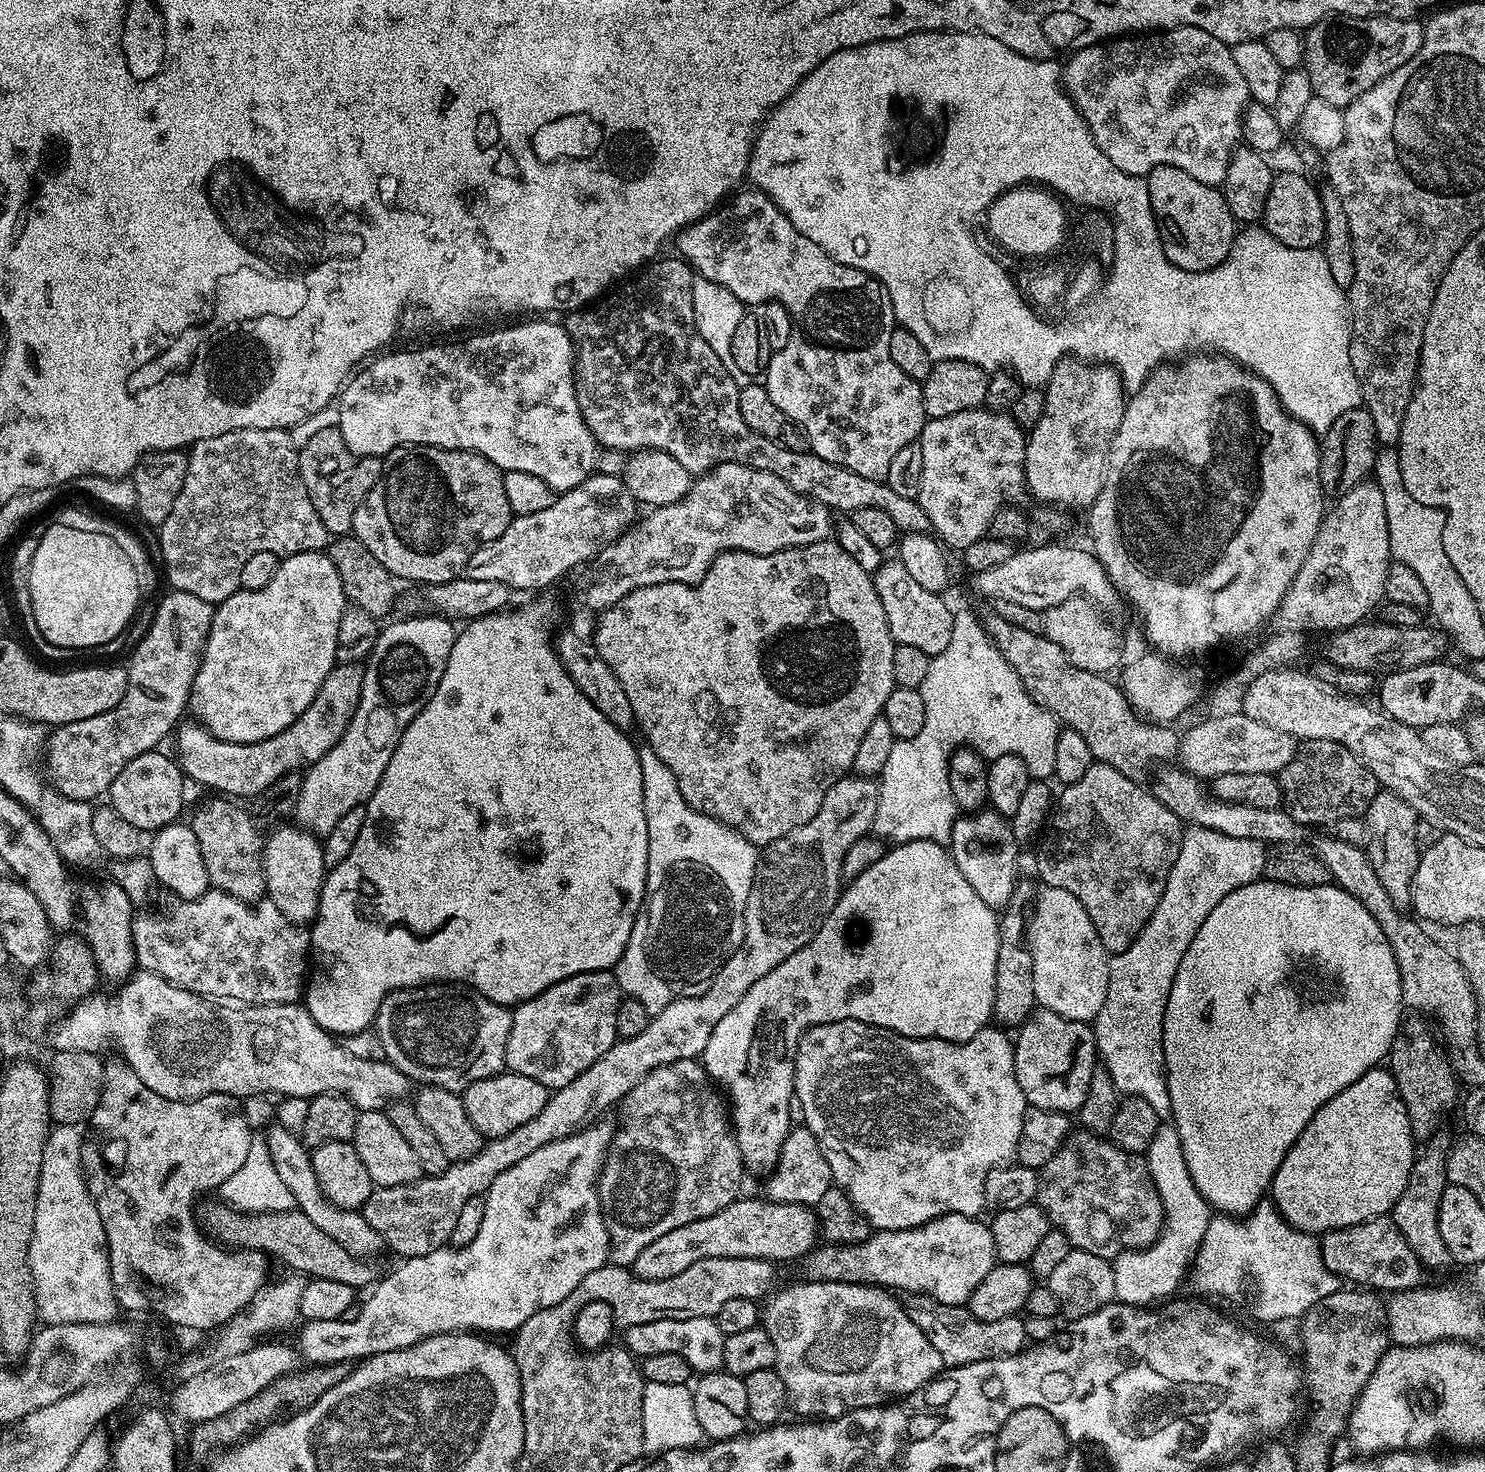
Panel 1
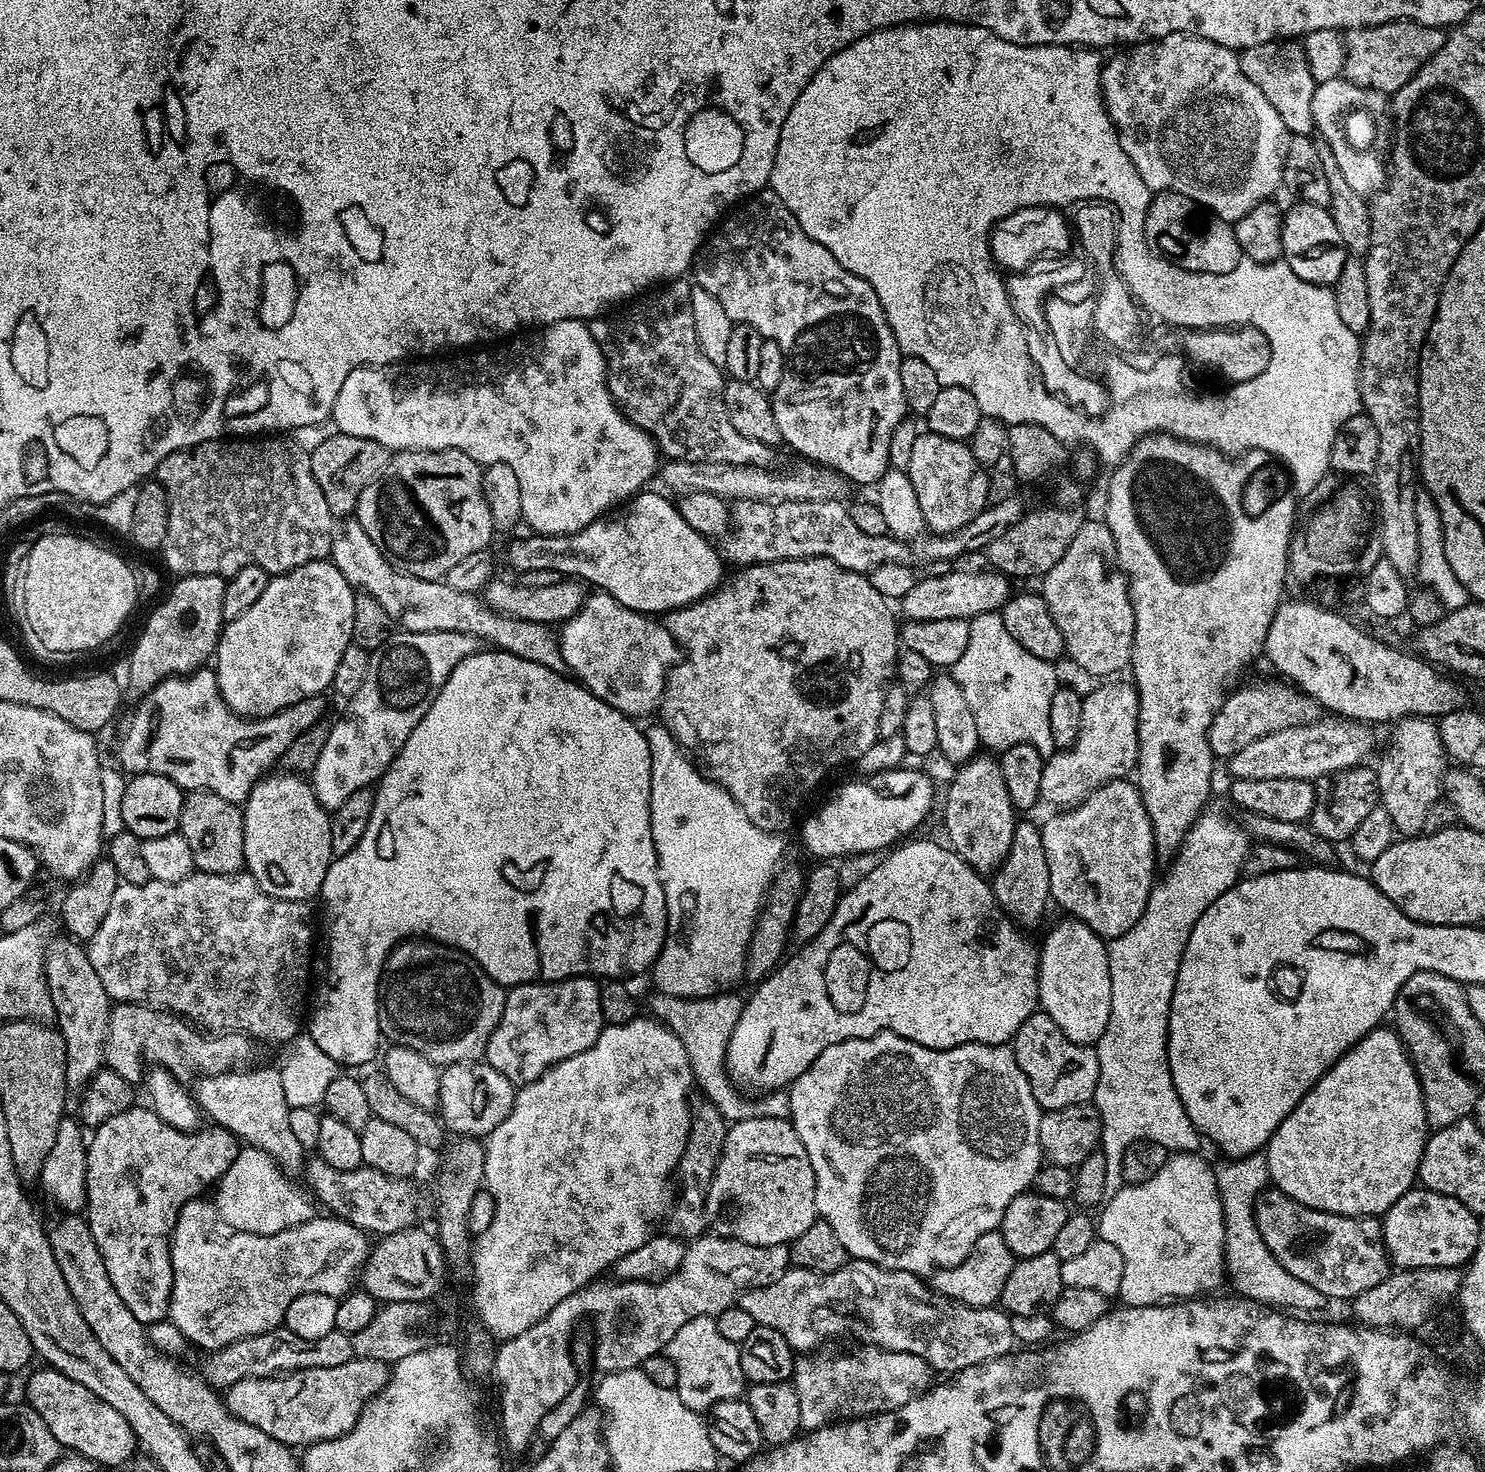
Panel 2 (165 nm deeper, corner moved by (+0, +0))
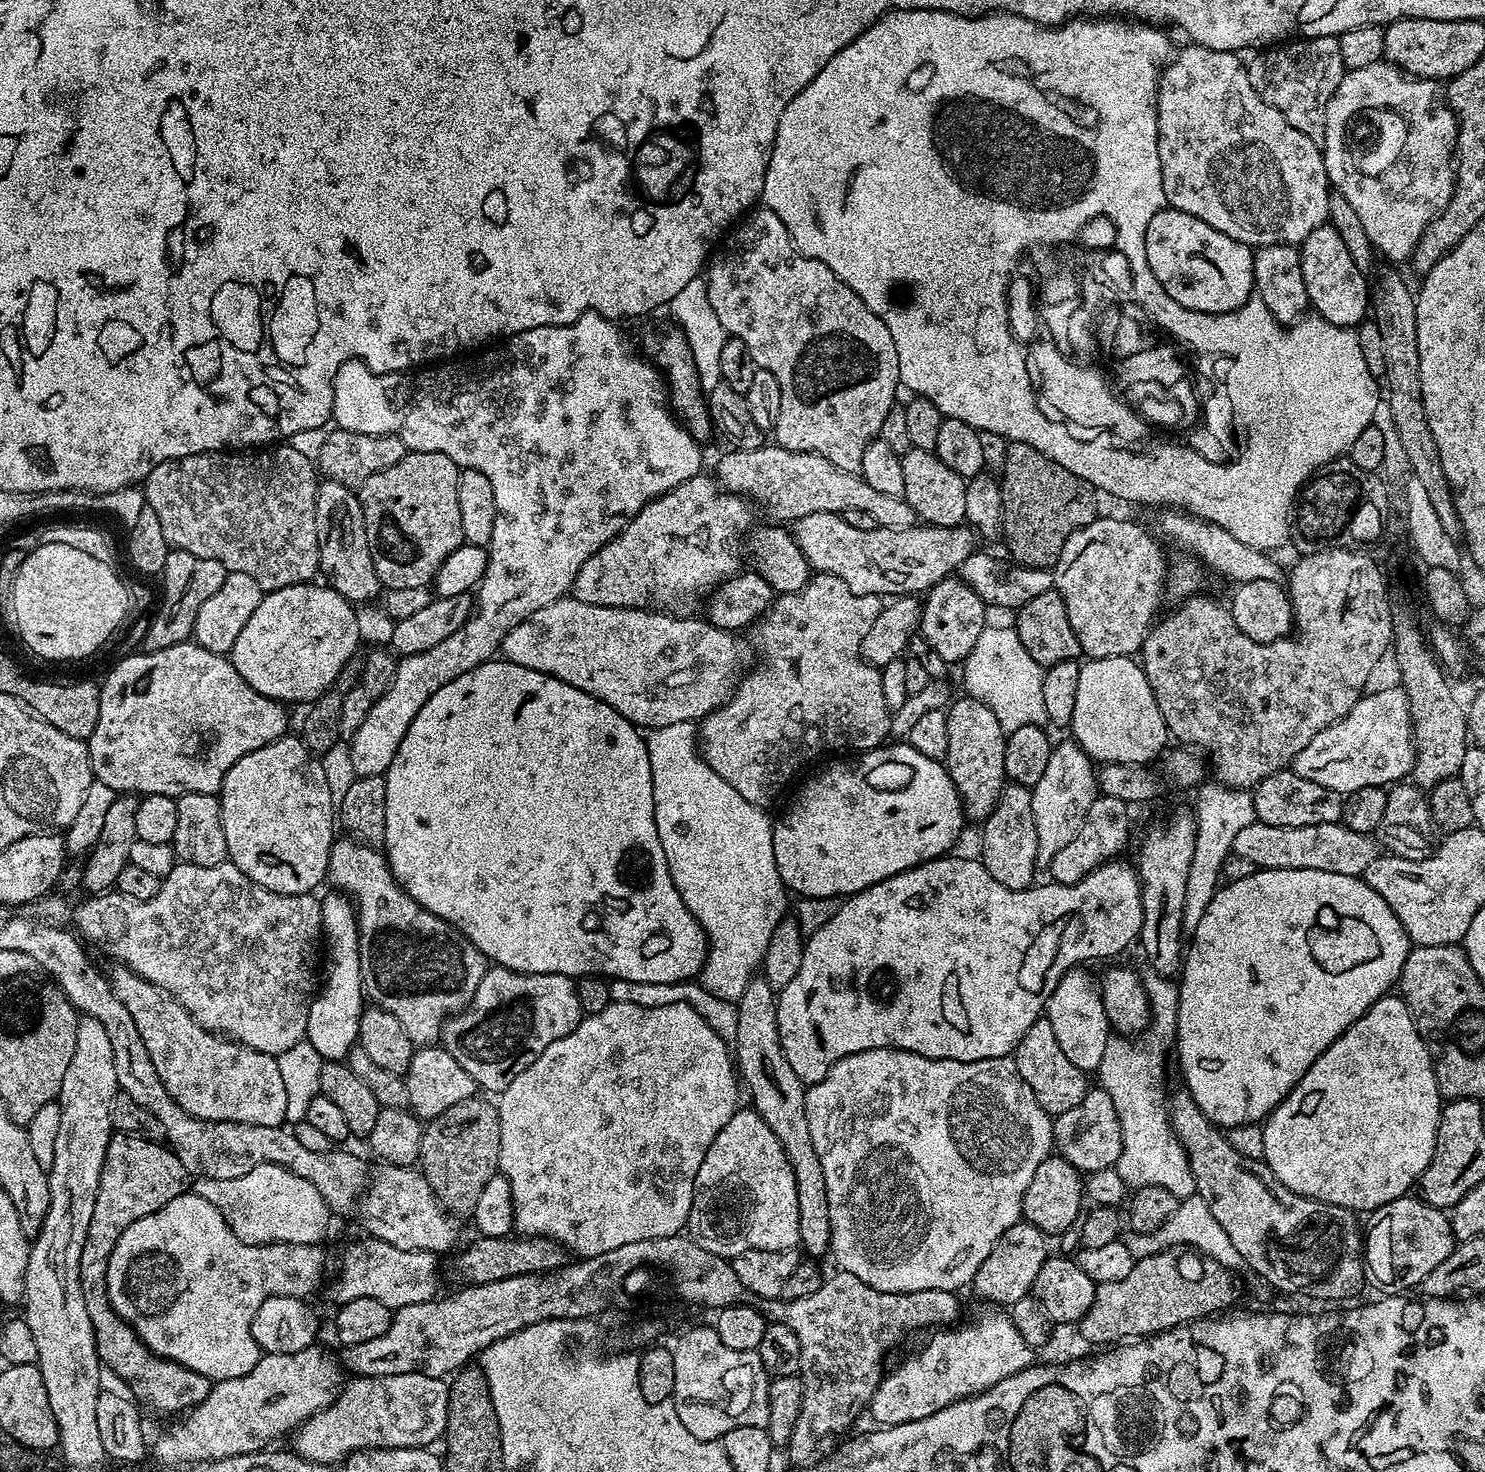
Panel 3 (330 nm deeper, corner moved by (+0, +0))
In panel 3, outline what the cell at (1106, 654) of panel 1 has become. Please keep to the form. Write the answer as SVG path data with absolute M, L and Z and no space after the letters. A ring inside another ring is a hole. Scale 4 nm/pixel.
M1108 516L1105 520L1104 517L1098 518L1086 526L1075 528L1070 538L1066 538L1066 546L1062 546L1062 554L1054 565L1054 588L1066 602L1070 626L1074 626L1081 653L1087 659L1135 657L1144 645L1144 637L1157 615L1155 612L1160 602L1160 591L1163 593L1166 588L1164 554L1158 548L1157 537L1149 532L1132 520L1115 520L1114 517Z

